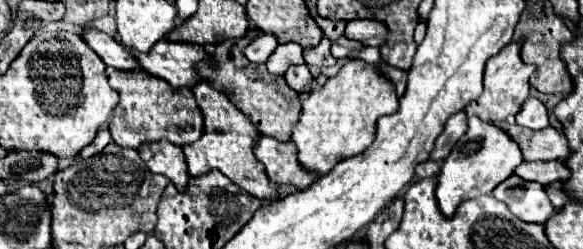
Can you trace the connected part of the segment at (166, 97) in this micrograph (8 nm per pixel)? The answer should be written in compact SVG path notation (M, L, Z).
M115 70L109 76L109 84L119 90L119 104L113 110L113 118L109 124L109 132L113 142L123 148L137 148L141 142L153 142L167 138L177 146L185 146L195 142L203 132L203 118L197 108L197 102L189 88L171 88L165 80L147 74L145 70L139 72L119 72Z

